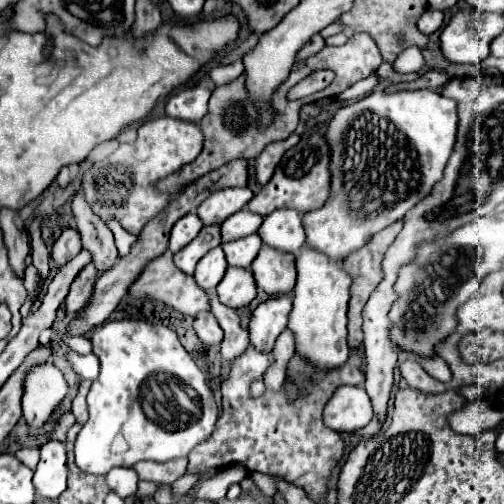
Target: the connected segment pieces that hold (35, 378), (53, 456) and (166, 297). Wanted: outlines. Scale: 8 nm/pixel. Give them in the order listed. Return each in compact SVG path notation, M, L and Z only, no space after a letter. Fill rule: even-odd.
M38 363L24 377L22 411L28 427L42 435L54 409L68 395L68 383L54 363Z
M48 441L40 447L40 461L34 471L34 487L44 499L58 499L66 489L66 447L60 441Z
M166 251L164 255L160 255L154 261L150 261L148 267L142 271L142 275L130 287L132 297L142 297L142 295L152 297L156 301L162 301L162 303L174 307L176 311L180 311L184 315L190 315L190 317L196 317L200 311L210 311L210 297L208 297L208 293L194 283L194 277L186 275L184 271L180 271L174 265L172 257L174 257L172 251Z

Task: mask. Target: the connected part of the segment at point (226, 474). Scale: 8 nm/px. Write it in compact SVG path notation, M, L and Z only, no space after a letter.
M224 467L220 469L214 477L202 481L202 483L196 483L192 489L190 489L190 495L194 501L212 501L212 503L218 503L226 497L226 491L232 483L240 483L244 477L248 475L248 471L244 467Z

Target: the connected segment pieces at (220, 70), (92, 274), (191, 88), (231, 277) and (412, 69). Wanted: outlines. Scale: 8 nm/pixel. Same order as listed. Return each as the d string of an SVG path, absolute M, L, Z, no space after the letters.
M236 59L234 63L230 63L230 65L226 65L226 67L216 67L216 69L212 69L212 71L210 71L210 77L212 77L212 81L214 81L216 85L220 85L220 83L228 83L228 81L236 79L236 75L240 75L242 71L244 71L242 59Z
M88 263L80 275L76 275L72 287L70 287L70 293L66 297L66 311L68 313L80 313L88 307L90 299L92 299L92 293L94 293L94 283L98 279L98 271L92 263Z
M188 85L186 89L172 93L166 101L166 115L184 121L200 121L208 111L210 89L202 85Z
M228 267L216 289L220 303L232 309L246 307L256 297L256 283L252 271L242 267Z
M408 47L404 53L400 53L394 61L394 69L398 73L416 73L424 67L424 57L418 47Z

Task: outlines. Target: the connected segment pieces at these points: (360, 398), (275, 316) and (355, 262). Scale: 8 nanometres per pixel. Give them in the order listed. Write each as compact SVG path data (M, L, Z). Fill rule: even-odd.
M342 385L324 407L324 423L338 433L352 433L372 421L372 403L364 387Z
M292 295L270 297L268 301L260 303L252 313L248 331L250 343L256 349L272 351L276 337L286 329L288 315L292 311Z
M402 221L392 223L390 227L386 227L384 231L378 231L364 247L360 247L358 251L352 251L344 261L342 267L352 273L352 297L350 297L350 307L348 307L348 345L350 347L360 347L364 333L362 333L362 309L370 297L370 293L376 289L376 285L380 283L382 277L382 269L380 269L380 259L384 255L384 251L390 247L390 243L396 239L396 235L402 229Z

